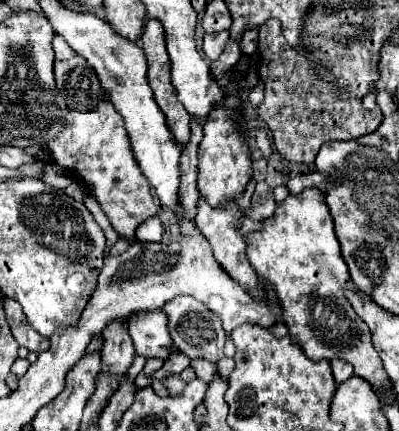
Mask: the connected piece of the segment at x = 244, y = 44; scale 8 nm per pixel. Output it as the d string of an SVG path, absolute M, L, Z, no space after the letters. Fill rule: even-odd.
M251 29L247 31L243 37L241 37L241 51L247 53L247 55L253 55L257 51L257 35L259 35L259 29Z

